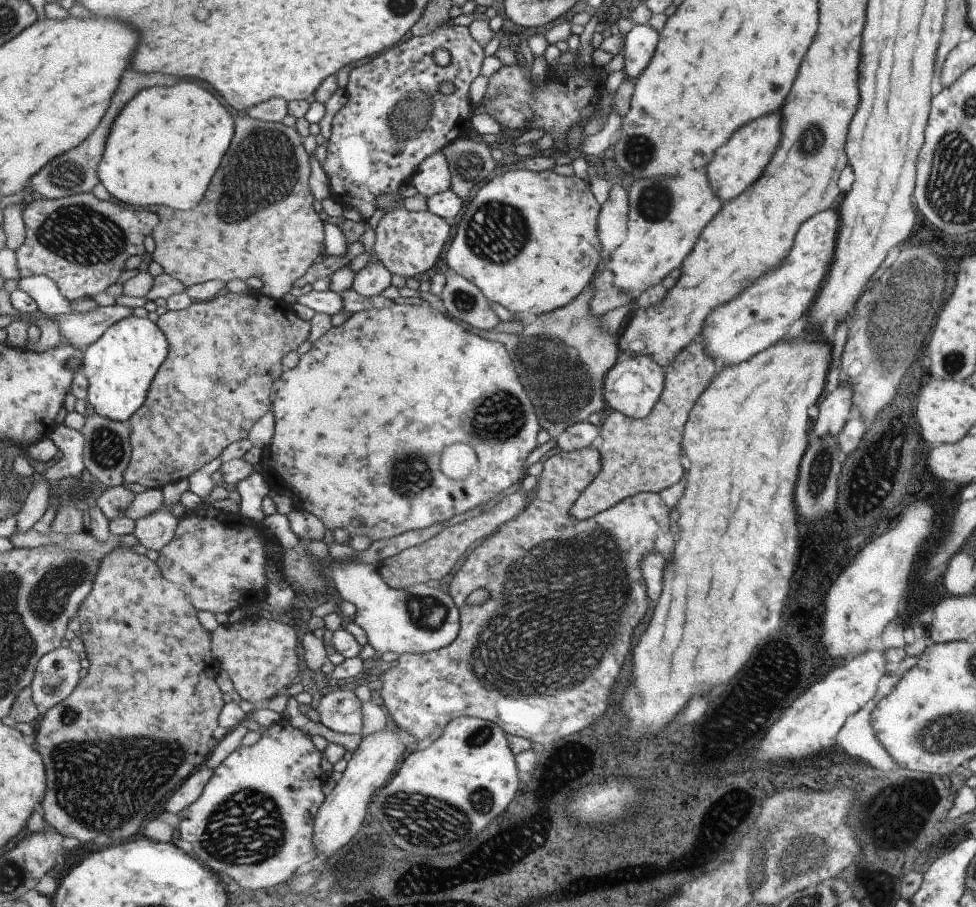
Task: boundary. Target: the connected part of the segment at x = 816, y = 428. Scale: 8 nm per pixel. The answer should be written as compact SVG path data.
M843 382L837 384L837 388L825 396L821 404L817 404L817 416L813 420L813 426L809 424L809 430L819 436L839 436L849 418L853 416L853 406L851 406L851 384Z

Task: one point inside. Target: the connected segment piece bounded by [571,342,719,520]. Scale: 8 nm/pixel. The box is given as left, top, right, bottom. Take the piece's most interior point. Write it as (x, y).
(639, 456)

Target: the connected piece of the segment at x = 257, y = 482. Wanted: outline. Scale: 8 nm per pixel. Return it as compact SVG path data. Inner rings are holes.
M255 472L251 474L245 482L241 482L237 486L239 494L241 494L241 514L245 518L251 518L257 524L263 524L265 514L263 514L263 502L265 496L269 496L269 492L273 492L267 484L267 480Z

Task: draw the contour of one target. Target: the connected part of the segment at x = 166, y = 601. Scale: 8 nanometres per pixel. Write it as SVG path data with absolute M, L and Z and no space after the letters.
M119 546L111 554L107 554L99 566L99 574L95 576L95 590L91 592L91 598L83 602L83 610L79 610L77 620L81 622L81 640L87 650L89 660L89 674L79 682L75 692L65 698L61 704L51 708L37 724L37 744L39 750L43 750L43 764L47 764L47 798L41 802L45 824L51 828L57 828L67 838L77 838L81 844L95 842L99 834L109 834L115 842L123 842L125 836L135 836L141 832L145 820L149 814L171 794L181 788L191 778L191 772L197 772L197 766L201 766L209 756L209 740L213 738L213 732L217 728L217 722L221 722L221 710L225 710L225 698L223 690L217 686L217 670L215 666L207 664L201 654L201 644L213 644L213 634L207 632L199 620L199 610L183 590L179 590L173 582L163 576L157 562L149 560L147 556L137 554L129 546Z

